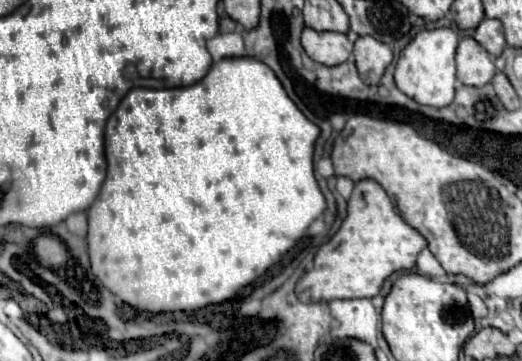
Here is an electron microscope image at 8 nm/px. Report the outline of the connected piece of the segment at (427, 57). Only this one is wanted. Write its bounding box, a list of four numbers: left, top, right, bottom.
[394,28,458,108]

